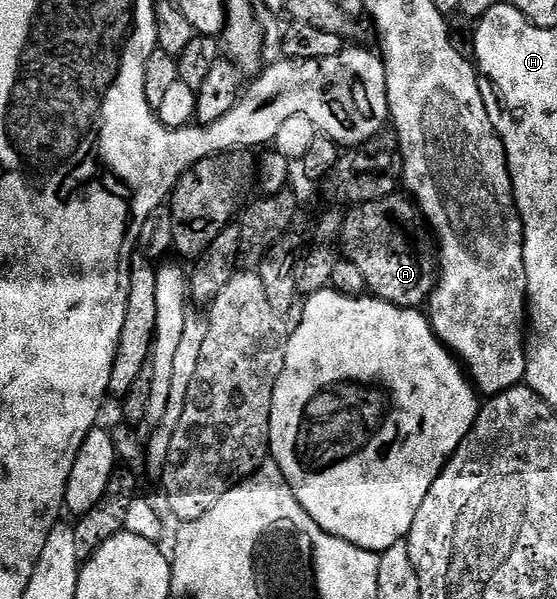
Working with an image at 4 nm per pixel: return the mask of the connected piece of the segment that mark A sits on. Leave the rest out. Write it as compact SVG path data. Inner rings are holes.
M393 195L374 203L349 208L344 219L344 229L341 231L340 245L346 260L362 270L371 296L403 309L420 309L436 286L438 257L434 252L434 238L431 232L424 230L426 222L415 200L408 195L400 196Z

